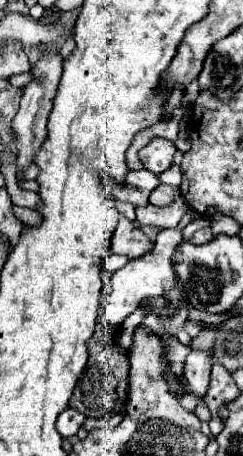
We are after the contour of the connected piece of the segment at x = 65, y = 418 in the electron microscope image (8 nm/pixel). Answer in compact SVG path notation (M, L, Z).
M67 407L59 415L59 419L57 419L57 429L59 429L59 433L63 437L71 437L71 435L75 435L79 431L79 427L83 425L83 421L85 421L85 415L83 413L75 411L73 407Z

